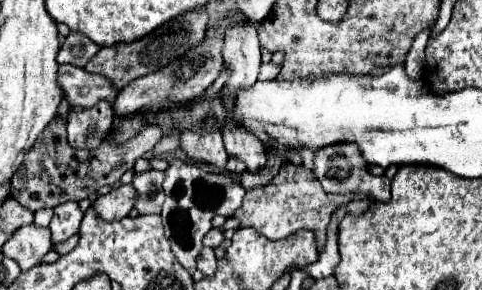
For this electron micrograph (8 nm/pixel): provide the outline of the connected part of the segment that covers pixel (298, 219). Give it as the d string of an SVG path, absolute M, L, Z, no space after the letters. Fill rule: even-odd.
M283 161L279 173L271 181L271 185L255 187L245 193L243 205L235 211L235 219L241 223L239 227L251 227L257 233L261 233L267 239L285 239L297 229L311 229L315 231L316 239L319 241L319 249L323 249L325 243L325 229L333 215L333 211L339 205L345 205L355 199L369 199L365 193L327 193L323 191L319 179L313 175L309 167L303 163L291 163Z

